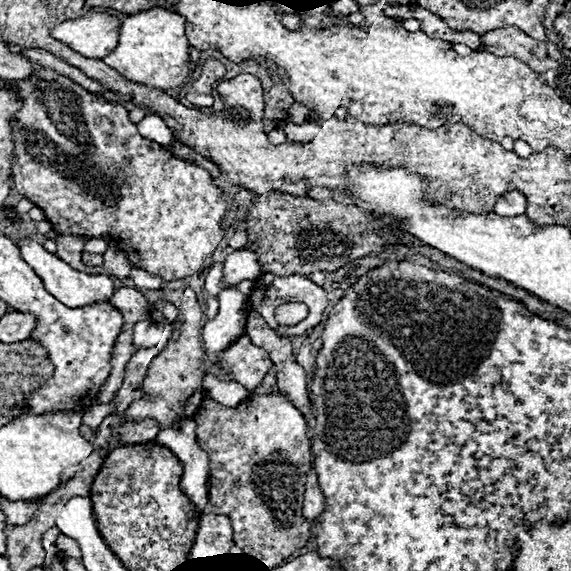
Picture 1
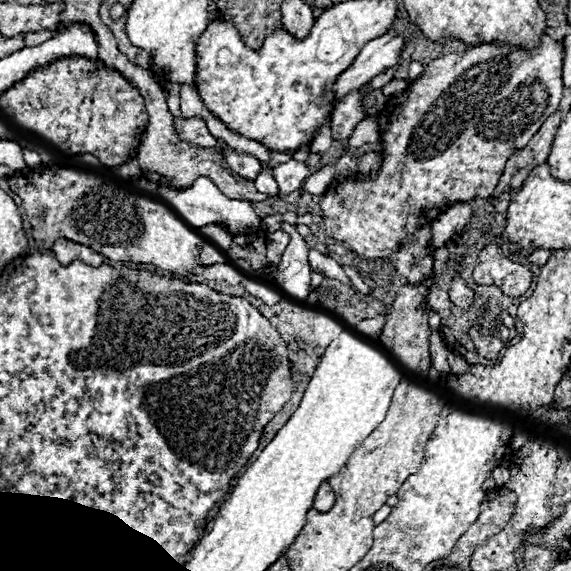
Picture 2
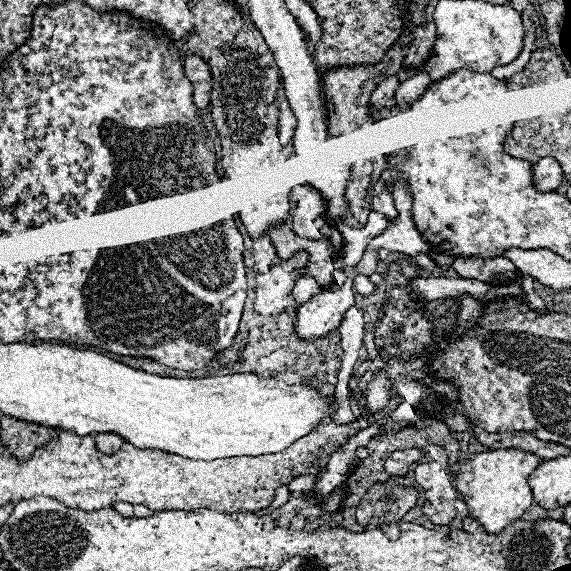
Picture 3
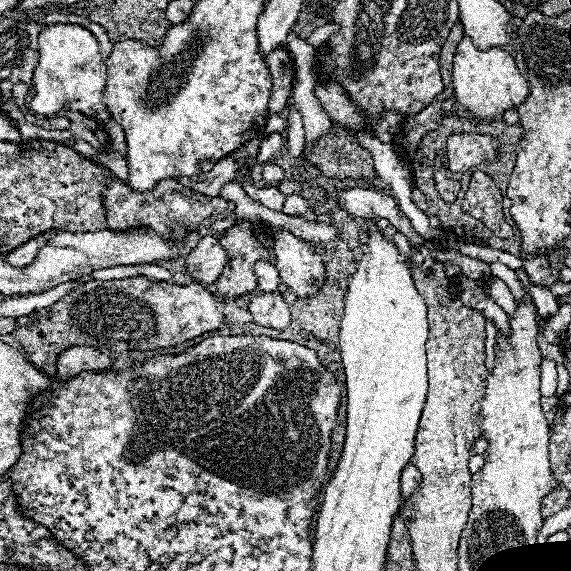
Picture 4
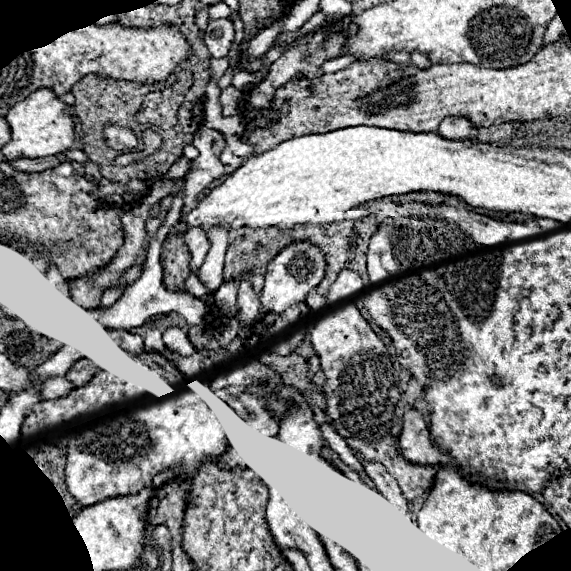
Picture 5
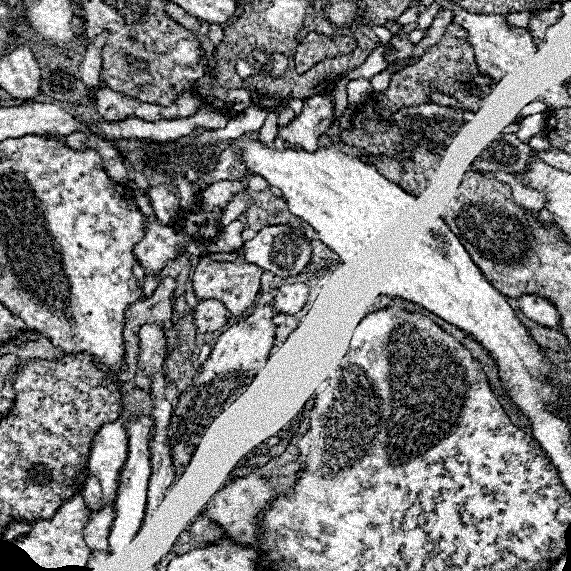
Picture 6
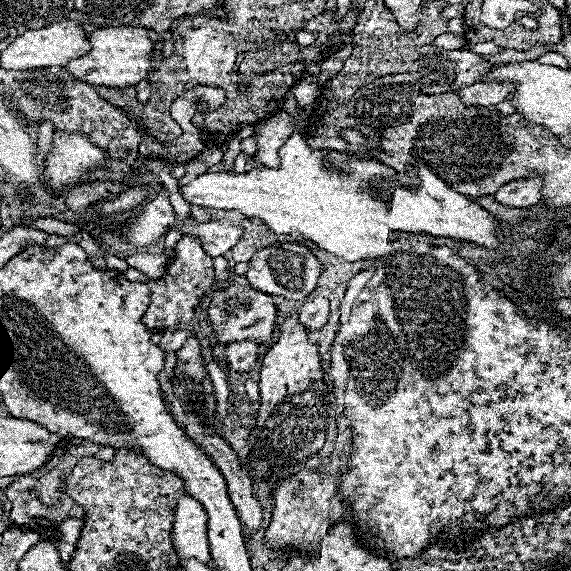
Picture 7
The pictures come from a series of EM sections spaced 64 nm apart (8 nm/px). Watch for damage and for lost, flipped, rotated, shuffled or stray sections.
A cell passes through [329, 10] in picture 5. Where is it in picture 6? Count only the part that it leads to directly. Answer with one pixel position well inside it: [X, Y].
[533, 126]

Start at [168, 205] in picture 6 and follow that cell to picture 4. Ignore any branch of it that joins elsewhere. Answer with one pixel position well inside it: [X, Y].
[270, 149]

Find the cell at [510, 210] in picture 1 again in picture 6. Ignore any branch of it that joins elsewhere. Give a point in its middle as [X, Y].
[537, 309]

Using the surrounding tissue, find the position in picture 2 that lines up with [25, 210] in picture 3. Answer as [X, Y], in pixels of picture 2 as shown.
[107, 474]

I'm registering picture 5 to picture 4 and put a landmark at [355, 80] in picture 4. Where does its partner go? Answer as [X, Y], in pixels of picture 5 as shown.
[103, 255]

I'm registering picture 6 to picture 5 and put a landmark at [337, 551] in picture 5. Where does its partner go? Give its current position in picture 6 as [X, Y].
[133, 495]

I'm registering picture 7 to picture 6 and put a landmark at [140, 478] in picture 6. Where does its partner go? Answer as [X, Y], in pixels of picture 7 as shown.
[231, 535]

